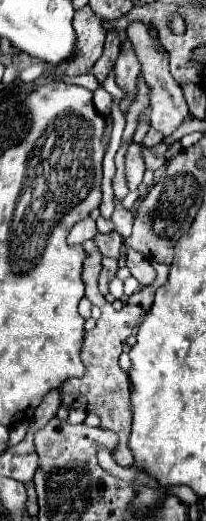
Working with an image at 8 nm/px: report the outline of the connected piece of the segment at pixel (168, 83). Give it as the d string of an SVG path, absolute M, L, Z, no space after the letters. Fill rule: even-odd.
M133 20L133 22L127 26L127 36L131 38L131 44L133 44L133 48L135 48L135 54L137 54L137 58L141 60L143 76L145 76L149 88L153 90L153 92L151 92L151 106L153 106L151 126L153 126L155 130L159 130L165 138L169 138L169 136L183 124L185 116L189 116L189 108L187 108L187 102L185 102L185 98L183 98L183 90L179 88L179 84L175 82L175 78L171 78L167 54L155 50L155 42L151 40L151 36L149 36L149 32L147 32L147 26L143 26L143 22Z

